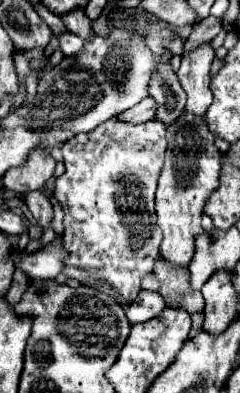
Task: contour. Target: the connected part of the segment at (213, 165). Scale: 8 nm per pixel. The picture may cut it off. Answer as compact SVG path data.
M182 111L182 115L166 129L168 149L156 191L156 217L158 227L164 231L160 255L184 267L194 255L194 239L202 233L200 217L204 211L204 203L208 195L216 189L222 167L222 153L216 147L216 137L208 131L208 123L204 119L188 123L188 119L194 119L194 115Z

